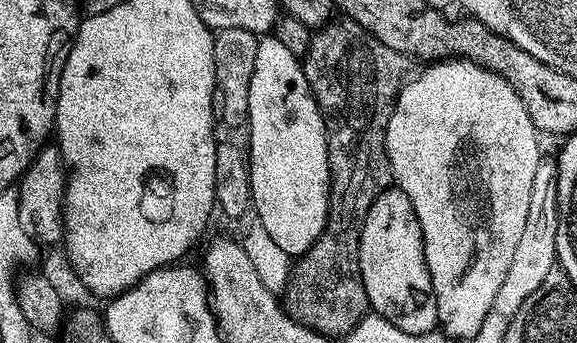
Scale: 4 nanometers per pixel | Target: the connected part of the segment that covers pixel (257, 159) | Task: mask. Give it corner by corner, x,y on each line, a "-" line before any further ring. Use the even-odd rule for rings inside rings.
265,36
258,41
254,71
251,72
250,78
250,106
247,123
249,146
247,145
247,157
249,160
249,187
253,197
251,210
254,215
257,213
256,221
263,228
267,228
267,233
271,236
271,240
275,240
275,244
279,244
279,248
283,248
283,252
287,252
291,256
300,256
306,254
313,247
315,240
319,240
320,234
324,232
325,219
329,216
329,193
327,192
329,153
327,152
327,140
325,139
325,121
321,118
322,110
317,106
317,101
313,99
312,94
309,93
304,65
302,65
297,56
291,54
286,45
282,44
274,36

